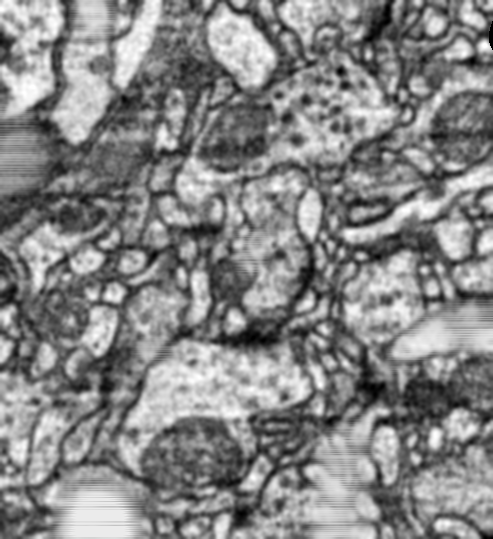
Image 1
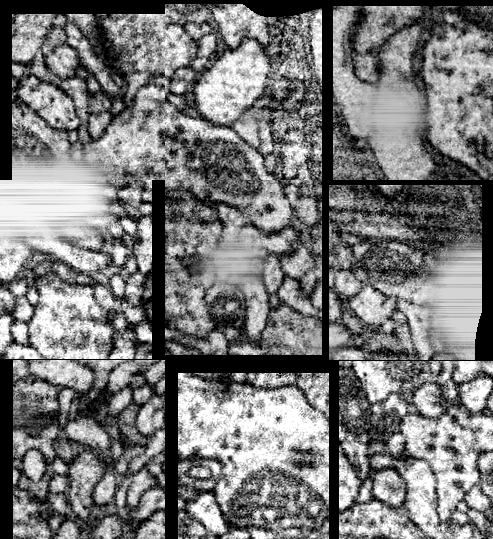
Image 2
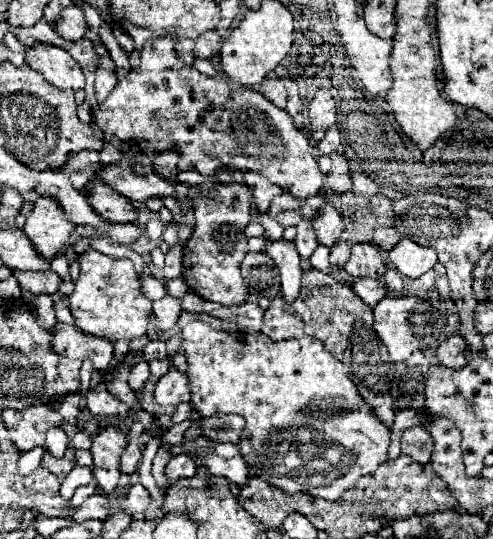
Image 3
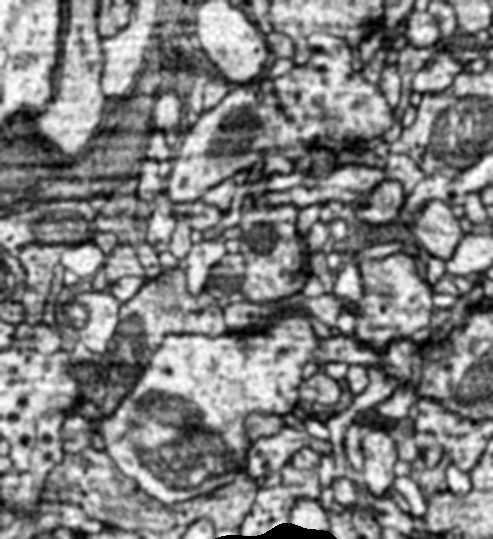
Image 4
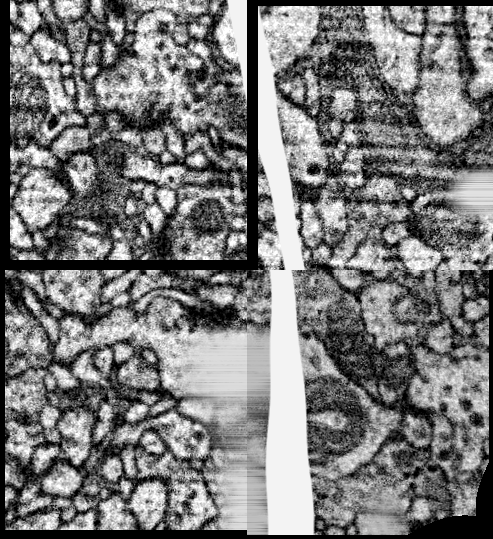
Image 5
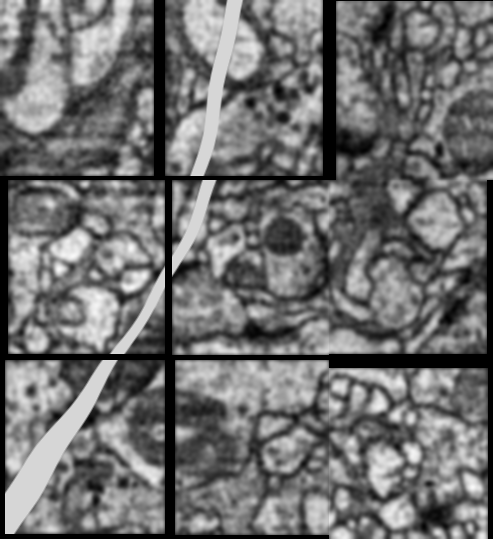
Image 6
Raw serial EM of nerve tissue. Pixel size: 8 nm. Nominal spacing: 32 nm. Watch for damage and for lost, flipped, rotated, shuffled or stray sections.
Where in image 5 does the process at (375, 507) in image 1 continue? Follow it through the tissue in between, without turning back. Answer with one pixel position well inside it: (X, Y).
(111, 471)

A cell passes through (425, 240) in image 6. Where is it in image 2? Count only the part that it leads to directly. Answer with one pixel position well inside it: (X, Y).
(6, 254)

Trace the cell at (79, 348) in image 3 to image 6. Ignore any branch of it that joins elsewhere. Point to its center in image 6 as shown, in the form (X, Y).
(211, 394)

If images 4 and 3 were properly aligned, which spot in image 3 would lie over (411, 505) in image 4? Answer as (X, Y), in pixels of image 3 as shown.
(74, 492)

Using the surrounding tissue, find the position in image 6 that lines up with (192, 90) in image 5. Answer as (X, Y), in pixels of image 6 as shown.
(289, 110)

